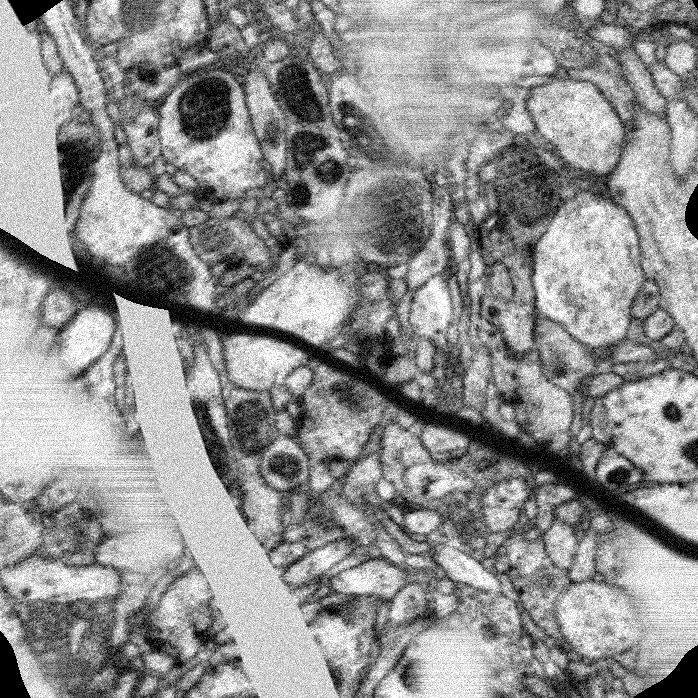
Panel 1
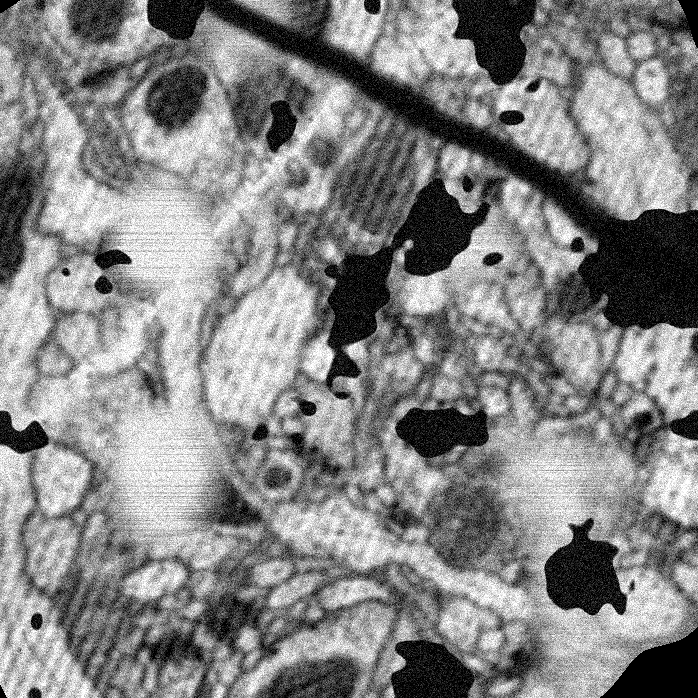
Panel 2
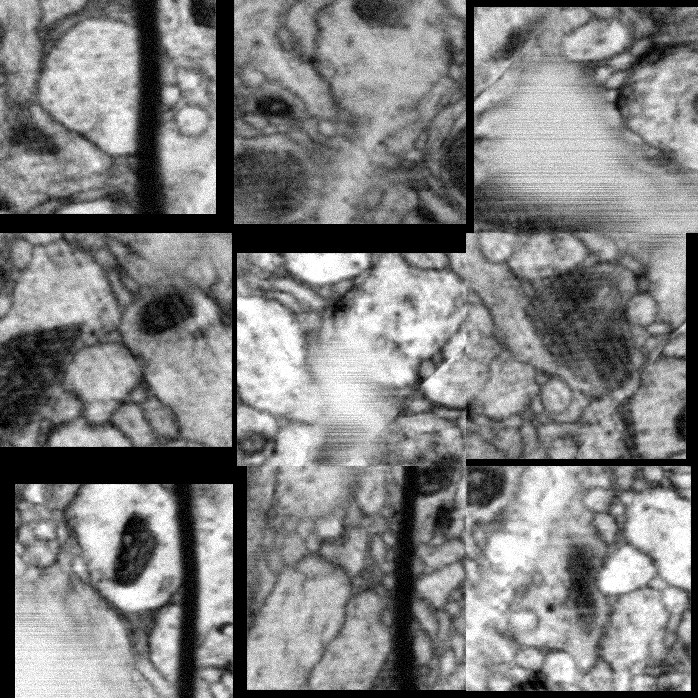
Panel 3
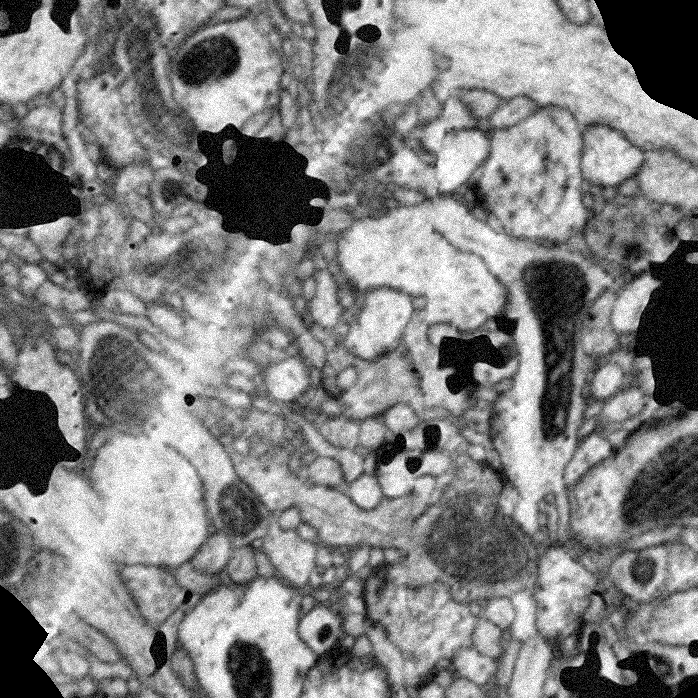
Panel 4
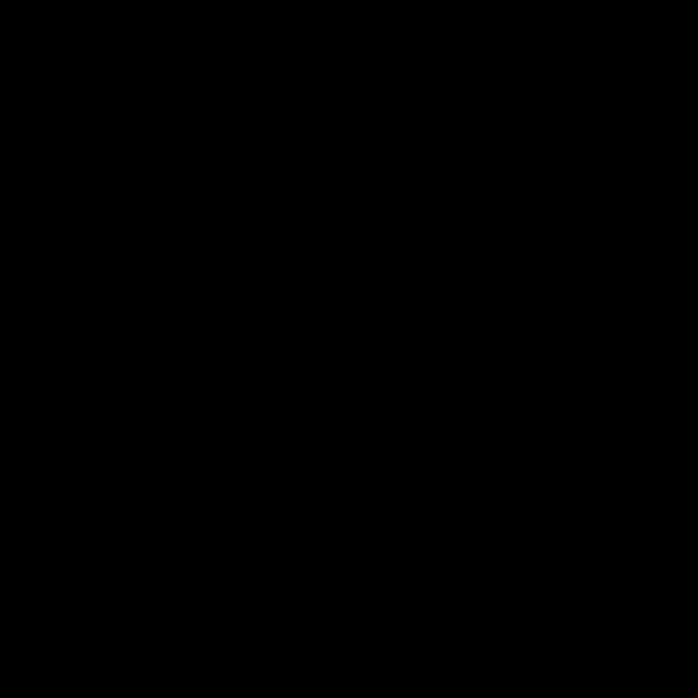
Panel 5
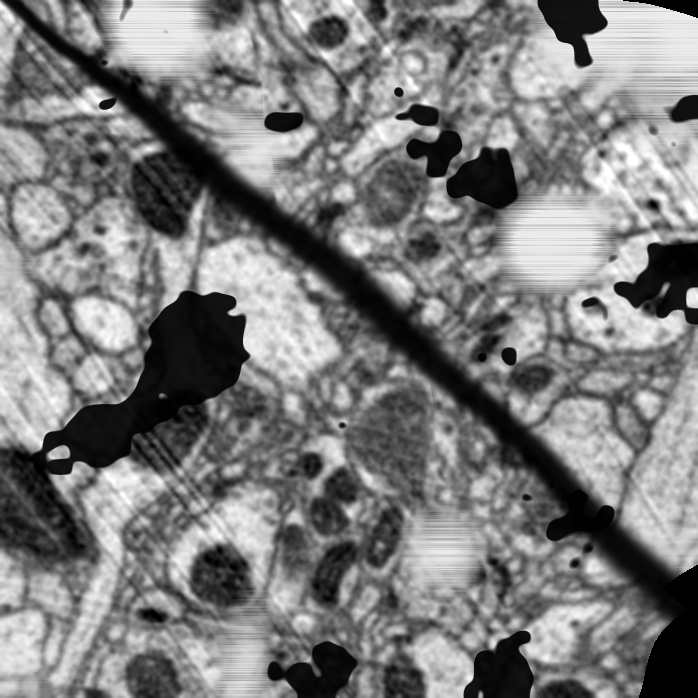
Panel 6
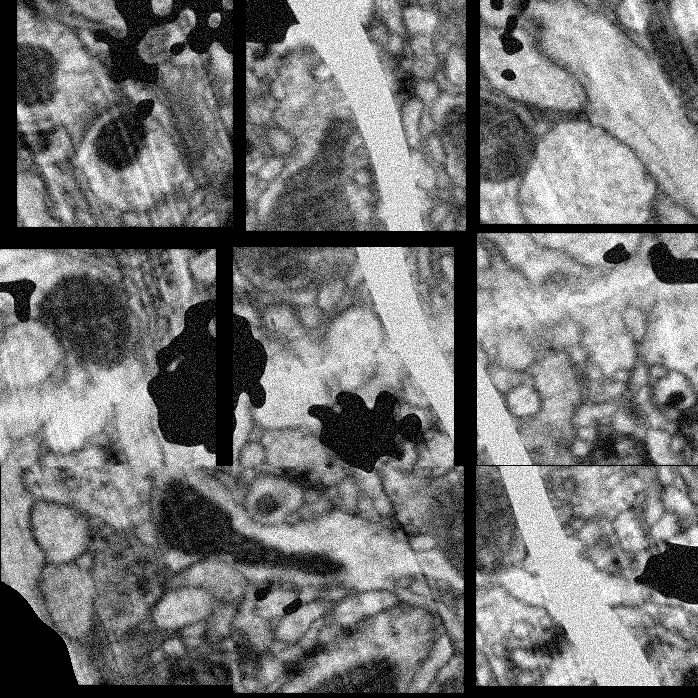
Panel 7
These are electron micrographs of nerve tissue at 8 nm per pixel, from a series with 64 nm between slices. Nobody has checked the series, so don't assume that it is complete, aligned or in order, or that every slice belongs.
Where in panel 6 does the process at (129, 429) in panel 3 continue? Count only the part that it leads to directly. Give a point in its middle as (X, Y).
(93, 373)

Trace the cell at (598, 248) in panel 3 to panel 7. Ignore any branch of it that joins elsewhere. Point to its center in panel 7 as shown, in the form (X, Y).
(400, 465)

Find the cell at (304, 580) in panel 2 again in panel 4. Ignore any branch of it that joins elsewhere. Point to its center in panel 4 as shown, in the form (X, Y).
(628, 405)

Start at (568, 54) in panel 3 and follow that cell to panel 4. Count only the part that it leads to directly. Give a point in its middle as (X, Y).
(635, 301)

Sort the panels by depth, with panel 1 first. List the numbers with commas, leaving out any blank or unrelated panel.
1, 6, 2, 7, 4, 3

